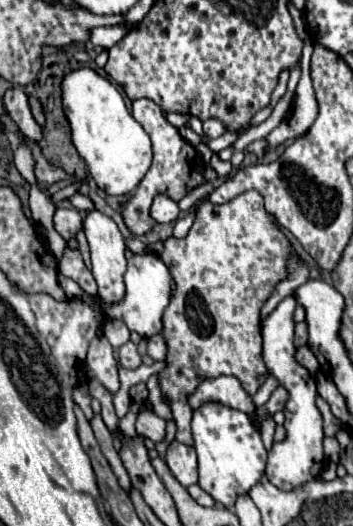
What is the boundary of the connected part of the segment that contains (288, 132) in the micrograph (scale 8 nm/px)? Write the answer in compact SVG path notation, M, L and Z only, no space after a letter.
M307 39L304 41L302 55L300 59L301 77L294 99L292 99L292 107L288 111L288 115L284 117L284 121L270 131L270 135L266 137L266 141L270 143L270 147L278 147L280 143L284 143L286 139L296 139L300 135L304 135L312 121L316 119L318 113L318 105L316 105L316 95L312 89L312 81L310 81L310 61L313 53L313 41Z

